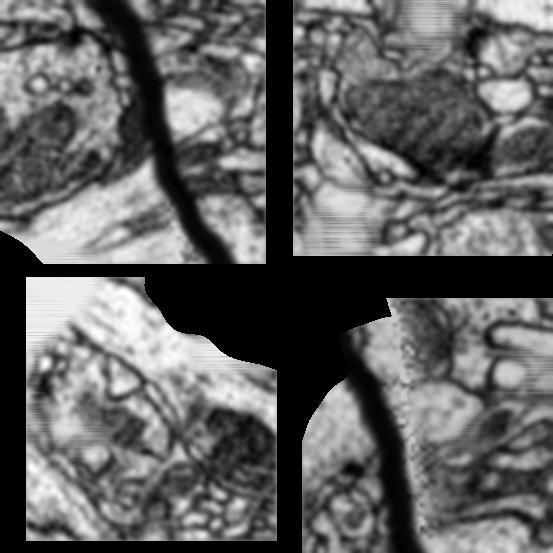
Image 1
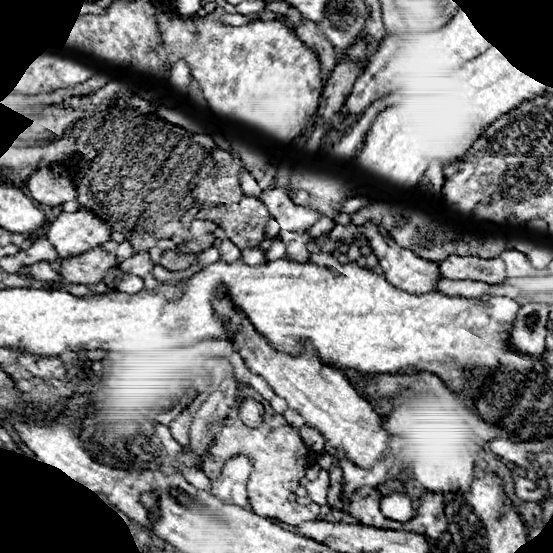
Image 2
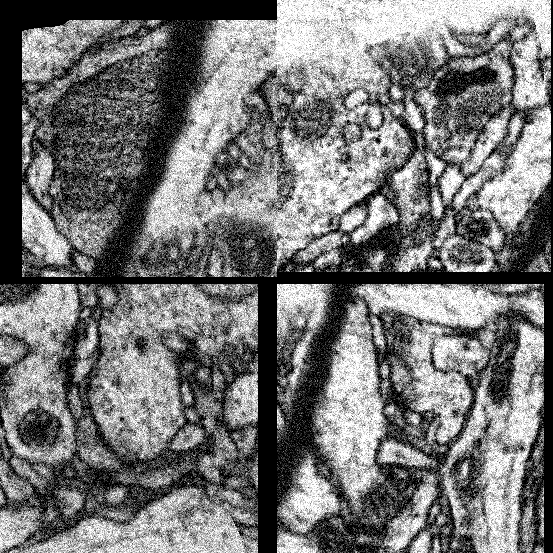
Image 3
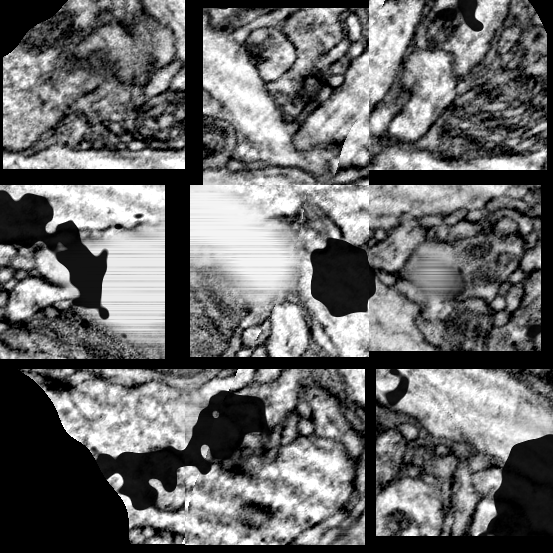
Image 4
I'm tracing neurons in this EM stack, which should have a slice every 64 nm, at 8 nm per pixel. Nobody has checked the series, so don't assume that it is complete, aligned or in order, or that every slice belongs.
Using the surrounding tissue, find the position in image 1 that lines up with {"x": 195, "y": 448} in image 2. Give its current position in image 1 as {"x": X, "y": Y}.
{"x": 153, "y": 422}

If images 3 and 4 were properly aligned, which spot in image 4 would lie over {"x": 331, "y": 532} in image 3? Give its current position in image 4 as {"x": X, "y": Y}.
{"x": 439, "y": 34}

